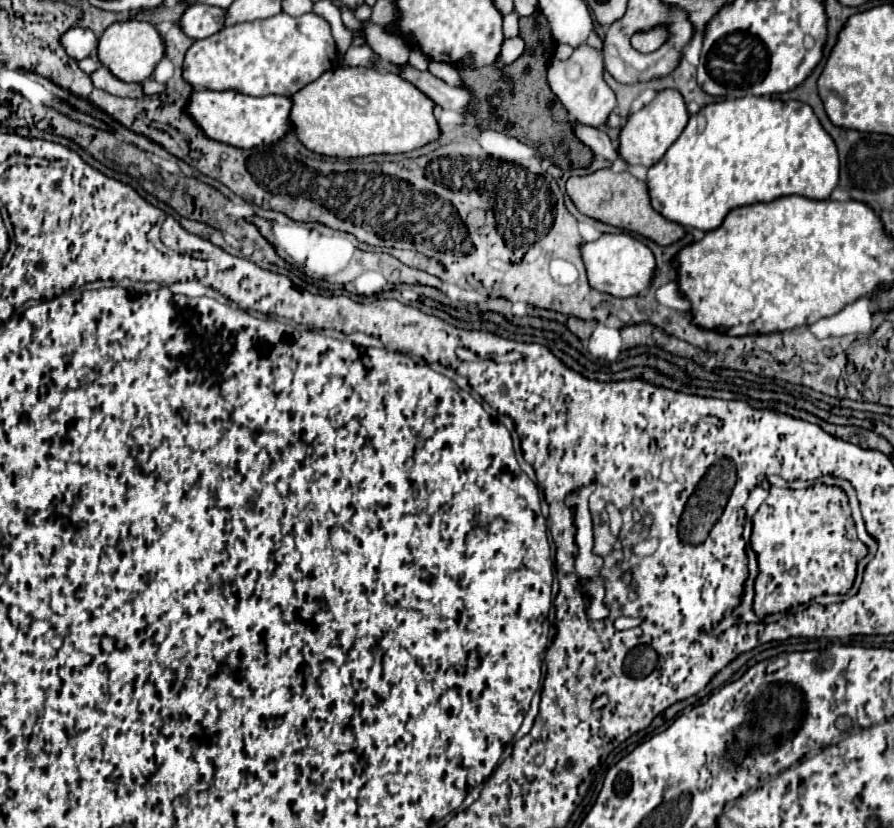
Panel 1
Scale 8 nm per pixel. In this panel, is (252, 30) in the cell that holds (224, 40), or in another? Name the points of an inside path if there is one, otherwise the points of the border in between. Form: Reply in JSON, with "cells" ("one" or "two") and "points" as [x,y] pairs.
{"cells":"one","points":[[238,42]]}

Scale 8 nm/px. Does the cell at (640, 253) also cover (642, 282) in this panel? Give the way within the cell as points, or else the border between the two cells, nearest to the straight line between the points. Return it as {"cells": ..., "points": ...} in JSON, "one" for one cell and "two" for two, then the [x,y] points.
{"cells":"one","points":[[637,271]]}

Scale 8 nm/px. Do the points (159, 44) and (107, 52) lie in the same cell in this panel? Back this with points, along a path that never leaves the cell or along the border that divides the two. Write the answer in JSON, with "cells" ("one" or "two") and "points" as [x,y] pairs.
{"cells":"one","points":[[133,45]]}

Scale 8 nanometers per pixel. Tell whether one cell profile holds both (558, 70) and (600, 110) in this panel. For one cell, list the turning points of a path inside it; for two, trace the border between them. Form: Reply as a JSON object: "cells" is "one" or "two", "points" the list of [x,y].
{"cells":"one","points":[[578,87]]}

